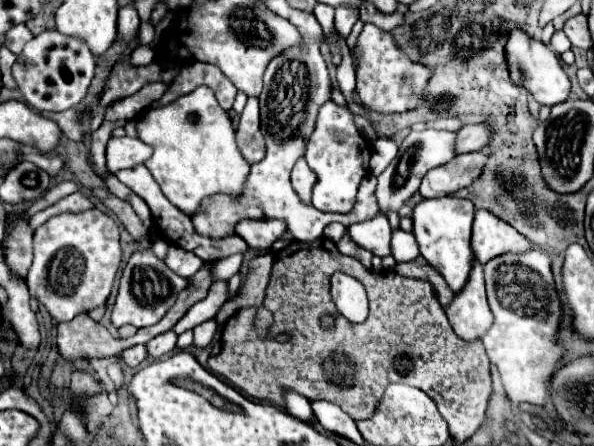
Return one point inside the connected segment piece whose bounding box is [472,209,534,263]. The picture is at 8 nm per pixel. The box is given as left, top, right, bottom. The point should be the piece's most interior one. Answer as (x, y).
(491, 237)

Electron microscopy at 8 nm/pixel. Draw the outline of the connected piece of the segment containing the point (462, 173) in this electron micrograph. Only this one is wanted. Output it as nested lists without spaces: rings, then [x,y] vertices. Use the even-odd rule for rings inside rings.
[[[476,151],[476,153],[464,153],[456,155],[448,165],[440,165],[428,175],[424,175],[420,185],[422,197],[444,197],[452,195],[458,189],[468,187],[472,181],[480,177],[488,161],[488,153]]]

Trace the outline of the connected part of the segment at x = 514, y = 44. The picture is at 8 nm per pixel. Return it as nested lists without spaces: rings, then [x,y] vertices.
[[[512,31],[510,37],[508,37],[508,45],[506,45],[506,57],[508,57],[512,81],[522,85],[524,89],[528,89],[540,105],[554,107],[554,105],[564,103],[568,99],[570,79],[564,73],[560,59],[544,43],[534,41],[524,31]]]

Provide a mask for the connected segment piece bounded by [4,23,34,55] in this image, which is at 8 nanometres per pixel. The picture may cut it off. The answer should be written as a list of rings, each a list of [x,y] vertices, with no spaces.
[[[20,23],[20,25],[16,25],[16,27],[12,27],[8,33],[6,33],[6,41],[4,41],[4,45],[12,51],[12,53],[20,53],[20,49],[24,49],[24,45],[32,39],[34,35],[30,33],[30,29],[24,25],[24,23]]]

